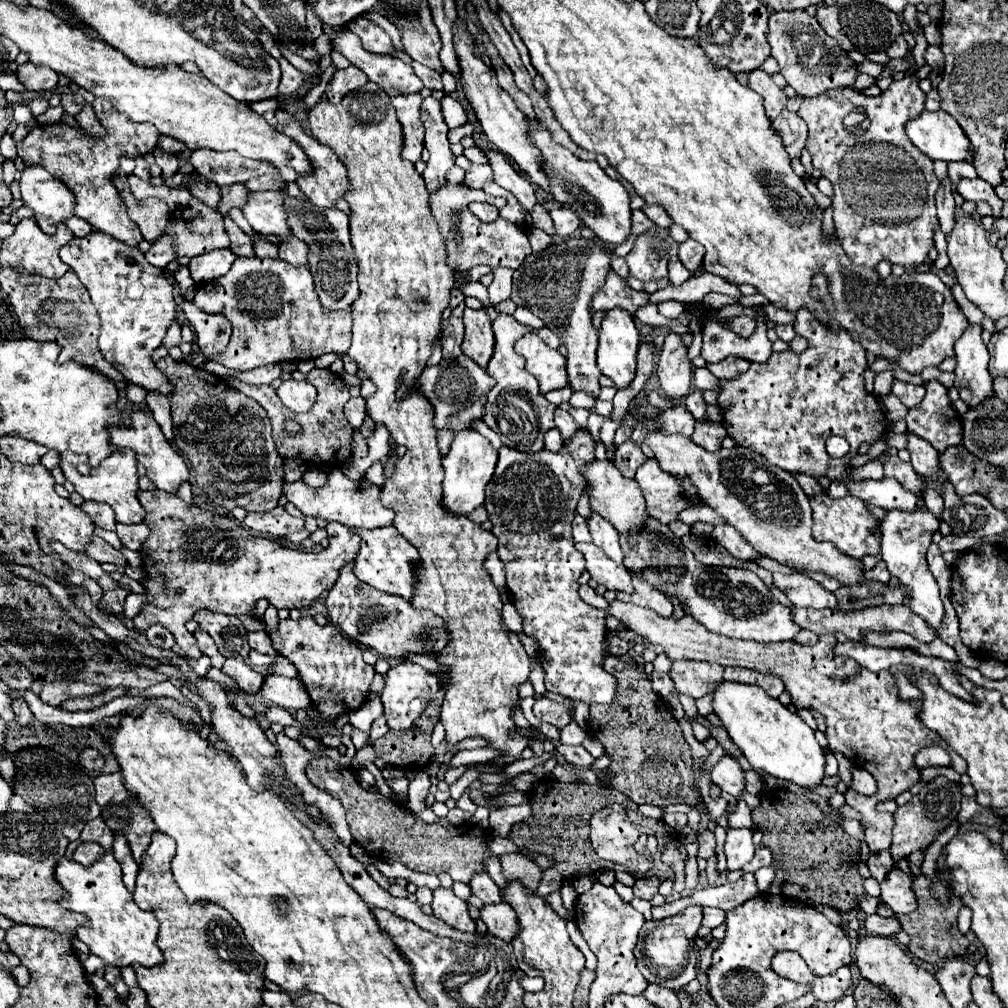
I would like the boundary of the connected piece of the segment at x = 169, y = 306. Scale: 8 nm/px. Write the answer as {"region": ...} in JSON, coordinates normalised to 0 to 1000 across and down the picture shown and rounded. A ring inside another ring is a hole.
{"region":[[[91,230],[85,236],[73,236],[60,248],[60,256],[77,272],[85,284],[91,302],[99,313],[97,345],[103,355],[129,379],[145,387],[171,393],[171,381],[151,359],[153,347],[161,341],[167,323],[175,315],[175,300],[171,282],[163,274],[161,266],[147,262],[137,246],[119,242],[119,238]]]}

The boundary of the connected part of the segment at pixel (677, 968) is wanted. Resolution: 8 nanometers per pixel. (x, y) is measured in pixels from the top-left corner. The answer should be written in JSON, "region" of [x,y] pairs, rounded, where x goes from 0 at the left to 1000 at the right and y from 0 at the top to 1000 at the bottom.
{"region":[[[690,897],[667,911],[659,911],[655,915],[645,913],[637,919],[629,948],[633,954],[633,962],[639,966],[639,970],[645,972],[645,976],[653,976],[665,982],[675,982],[690,970],[688,931],[690,931],[694,913],[696,913],[696,899]]]}

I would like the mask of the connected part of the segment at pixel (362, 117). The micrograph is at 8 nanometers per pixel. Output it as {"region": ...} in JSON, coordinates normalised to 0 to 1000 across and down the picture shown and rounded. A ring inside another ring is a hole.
{"region":[[[363,83],[353,91],[341,95],[341,99],[333,105],[325,99],[317,99],[308,109],[308,129],[313,139],[329,147],[335,159],[345,167],[345,175],[349,179],[349,190],[343,200],[349,206],[347,214],[347,236],[351,242],[351,258],[357,266],[355,284],[357,294],[349,304],[349,343],[343,349],[373,381],[373,391],[363,397],[365,413],[371,419],[383,421],[387,429],[389,440],[403,442],[401,454],[387,452],[393,468],[383,474],[379,482],[379,500],[393,508],[391,524],[409,540],[417,550],[415,563],[415,583],[409,595],[411,603],[425,603],[433,611],[438,611],[440,619],[446,625],[446,637],[440,647],[433,651],[433,655],[446,665],[438,669],[442,679],[442,692],[438,698],[437,716],[442,722],[444,740],[464,730],[478,730],[486,734],[486,740],[496,742],[502,750],[516,748],[524,734],[516,728],[510,728],[510,716],[506,712],[510,698],[514,696],[514,681],[524,675],[526,669],[526,653],[518,643],[518,637],[512,629],[508,629],[498,617],[498,593],[496,585],[484,575],[480,567],[480,556],[486,548],[494,544],[494,536],[478,526],[474,520],[468,520],[462,512],[444,512],[444,508],[437,508],[437,480],[440,474],[438,452],[433,442],[433,427],[429,421],[429,403],[417,389],[409,387],[401,397],[393,397],[395,379],[411,383],[413,373],[423,365],[423,357],[429,351],[429,339],[437,333],[437,317],[438,308],[444,304],[446,288],[450,286],[450,268],[442,262],[440,236],[433,226],[433,218],[429,218],[425,188],[421,177],[413,171],[411,163],[399,157],[401,133],[399,125],[393,117],[393,109],[387,101],[387,95],[375,87],[373,83]]]}

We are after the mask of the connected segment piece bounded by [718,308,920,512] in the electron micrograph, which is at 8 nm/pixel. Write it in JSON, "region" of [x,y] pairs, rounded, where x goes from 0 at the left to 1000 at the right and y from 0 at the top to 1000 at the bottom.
{"region":[[[800,306],[790,310],[788,317],[789,329],[797,334],[804,334],[802,345],[792,351],[780,351],[780,349],[768,349],[762,359],[758,361],[744,361],[744,367],[730,373],[728,377],[716,379],[716,389],[712,391],[712,401],[716,405],[716,421],[726,437],[730,437],[732,442],[744,444],[746,448],[758,452],[764,460],[780,466],[780,468],[796,468],[806,474],[821,472],[823,476],[835,476],[841,480],[841,488],[855,498],[863,498],[867,502],[873,502],[877,506],[881,504],[893,504],[893,506],[909,506],[913,504],[913,494],[905,492],[905,488],[899,488],[893,484],[893,478],[885,474],[875,476],[859,476],[859,478],[845,478],[841,474],[843,464],[839,460],[843,456],[827,456],[821,452],[817,438],[821,433],[835,433],[843,440],[843,450],[849,452],[853,440],[857,438],[871,438],[877,429],[877,409],[871,403],[871,397],[867,393],[861,393],[857,387],[857,367],[859,367],[859,349],[853,345],[851,339],[847,339],[839,329],[821,329],[817,321],[813,321]]]}

